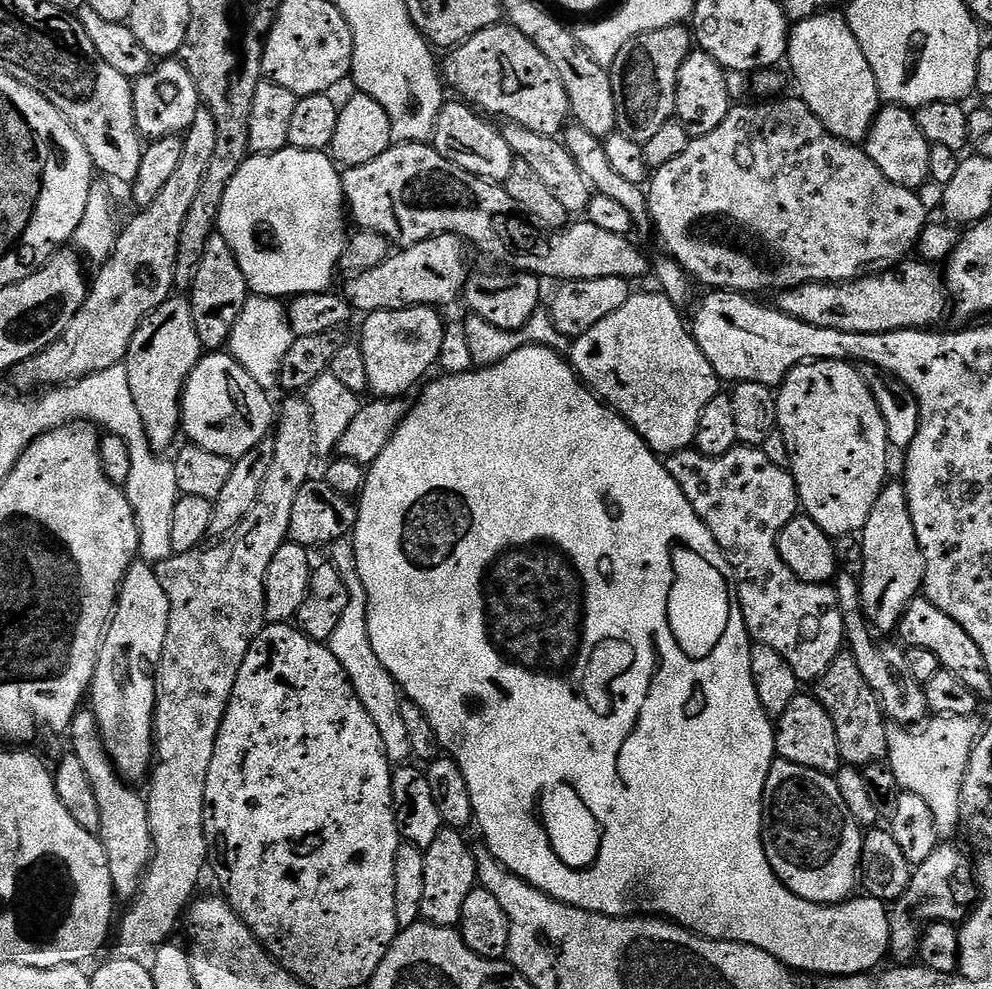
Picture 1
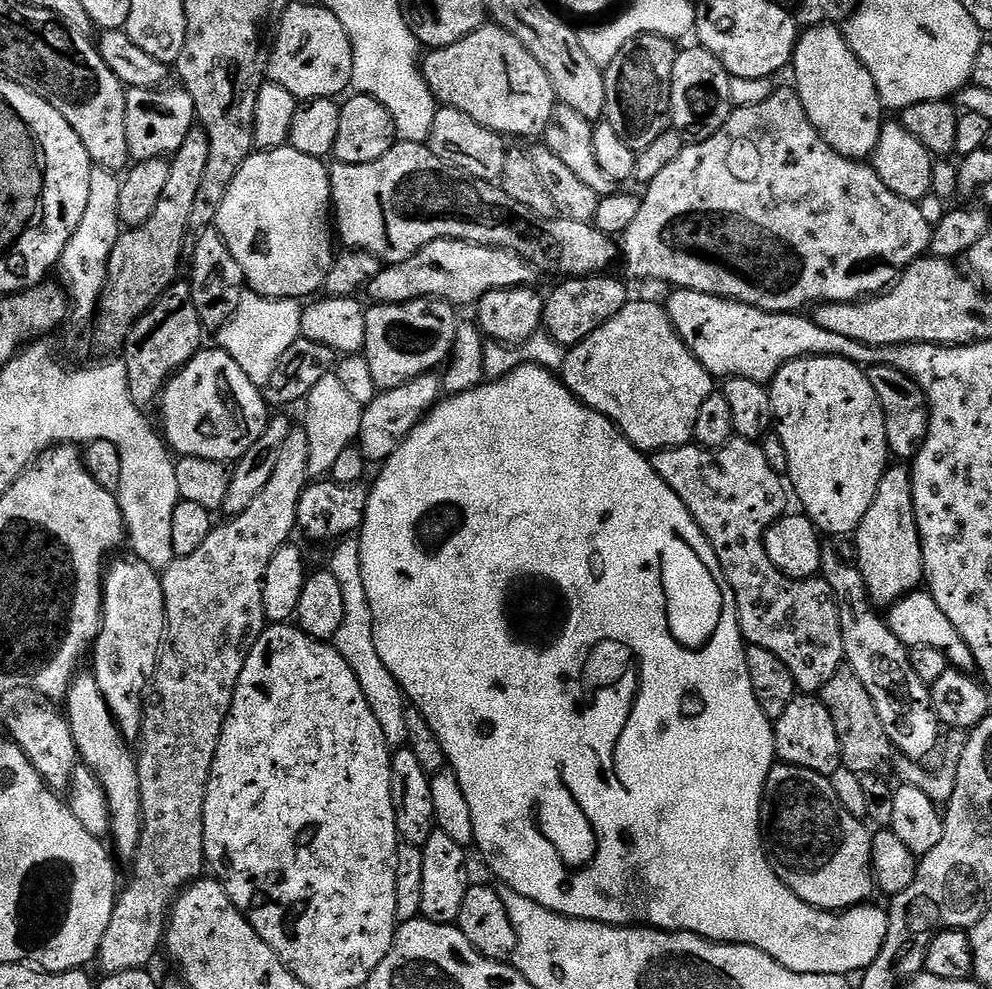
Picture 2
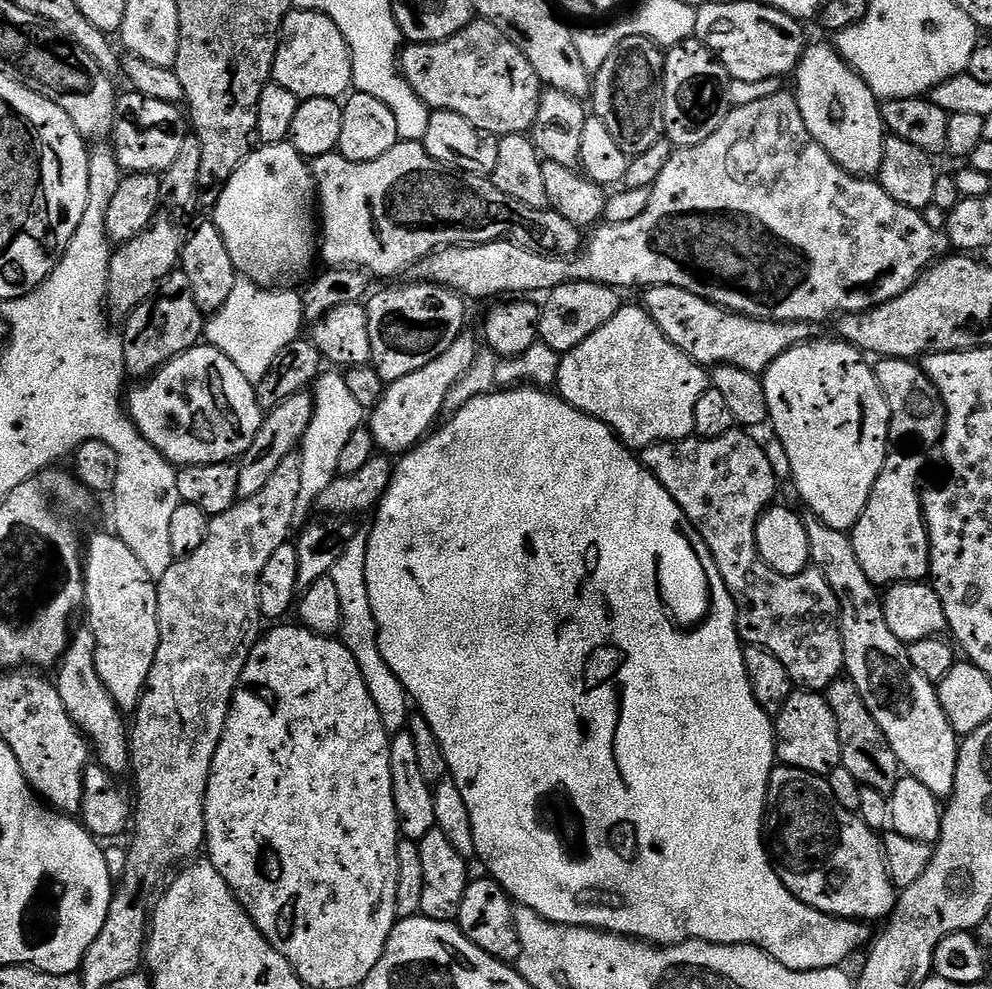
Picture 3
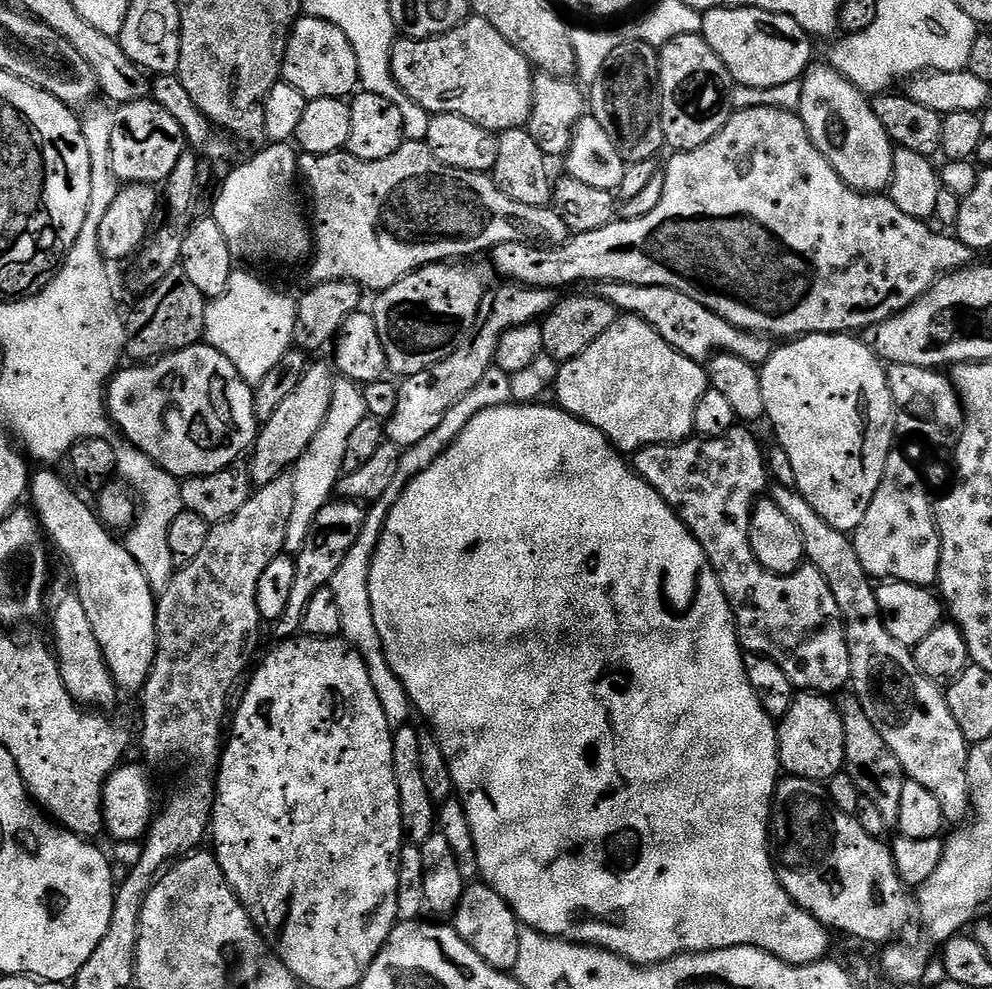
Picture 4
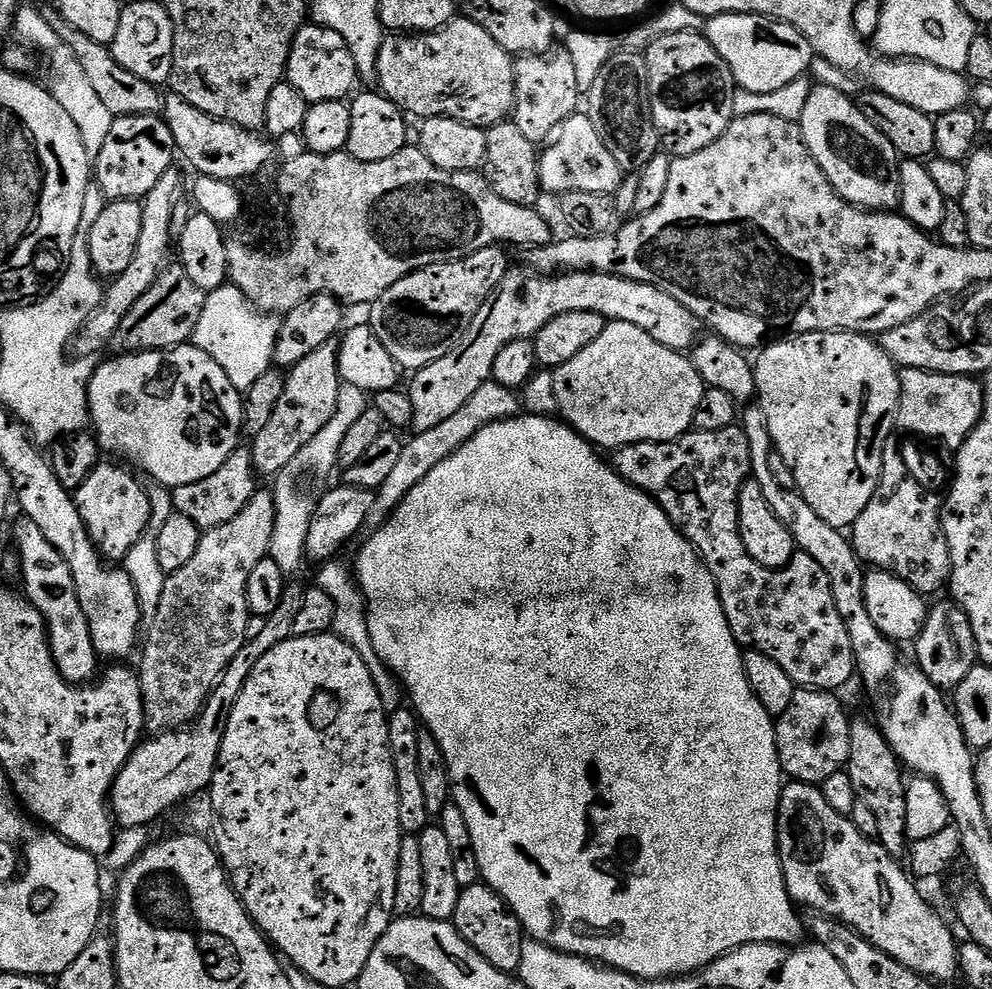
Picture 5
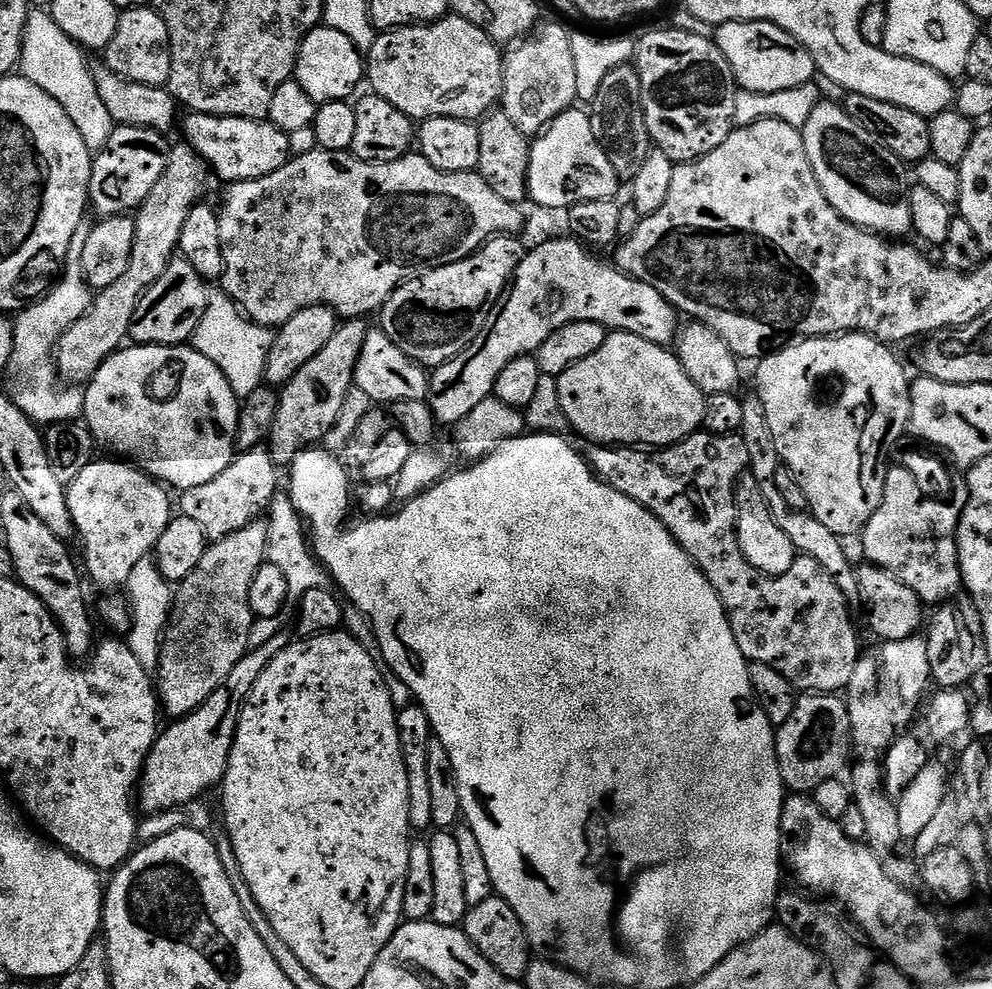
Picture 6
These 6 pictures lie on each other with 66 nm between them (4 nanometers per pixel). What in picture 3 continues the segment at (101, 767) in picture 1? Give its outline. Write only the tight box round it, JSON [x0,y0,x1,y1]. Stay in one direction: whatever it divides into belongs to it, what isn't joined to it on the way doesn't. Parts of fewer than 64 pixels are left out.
[54,631,130,774]

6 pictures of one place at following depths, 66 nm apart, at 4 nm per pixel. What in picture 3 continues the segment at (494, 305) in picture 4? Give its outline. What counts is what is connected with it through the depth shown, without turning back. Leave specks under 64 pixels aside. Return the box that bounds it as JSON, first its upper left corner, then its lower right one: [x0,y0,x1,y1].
[366,332,476,458]

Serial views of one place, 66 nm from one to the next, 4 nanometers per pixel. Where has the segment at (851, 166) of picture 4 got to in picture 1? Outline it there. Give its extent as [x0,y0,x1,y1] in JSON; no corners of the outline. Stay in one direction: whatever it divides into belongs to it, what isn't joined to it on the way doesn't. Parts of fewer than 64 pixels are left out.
[786,11,882,145]

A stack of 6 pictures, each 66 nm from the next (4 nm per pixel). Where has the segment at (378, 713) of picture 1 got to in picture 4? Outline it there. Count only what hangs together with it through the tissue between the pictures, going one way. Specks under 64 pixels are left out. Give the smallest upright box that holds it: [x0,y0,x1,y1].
[330,408,458,726]

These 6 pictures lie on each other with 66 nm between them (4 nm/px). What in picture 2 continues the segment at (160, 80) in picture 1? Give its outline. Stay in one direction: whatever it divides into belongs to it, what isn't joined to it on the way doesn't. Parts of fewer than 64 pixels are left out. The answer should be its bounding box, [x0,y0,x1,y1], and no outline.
[124,86,197,161]

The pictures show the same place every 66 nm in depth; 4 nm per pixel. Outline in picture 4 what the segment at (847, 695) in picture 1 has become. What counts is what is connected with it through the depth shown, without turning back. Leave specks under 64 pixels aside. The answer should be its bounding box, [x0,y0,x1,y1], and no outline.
[838,694,906,825]

